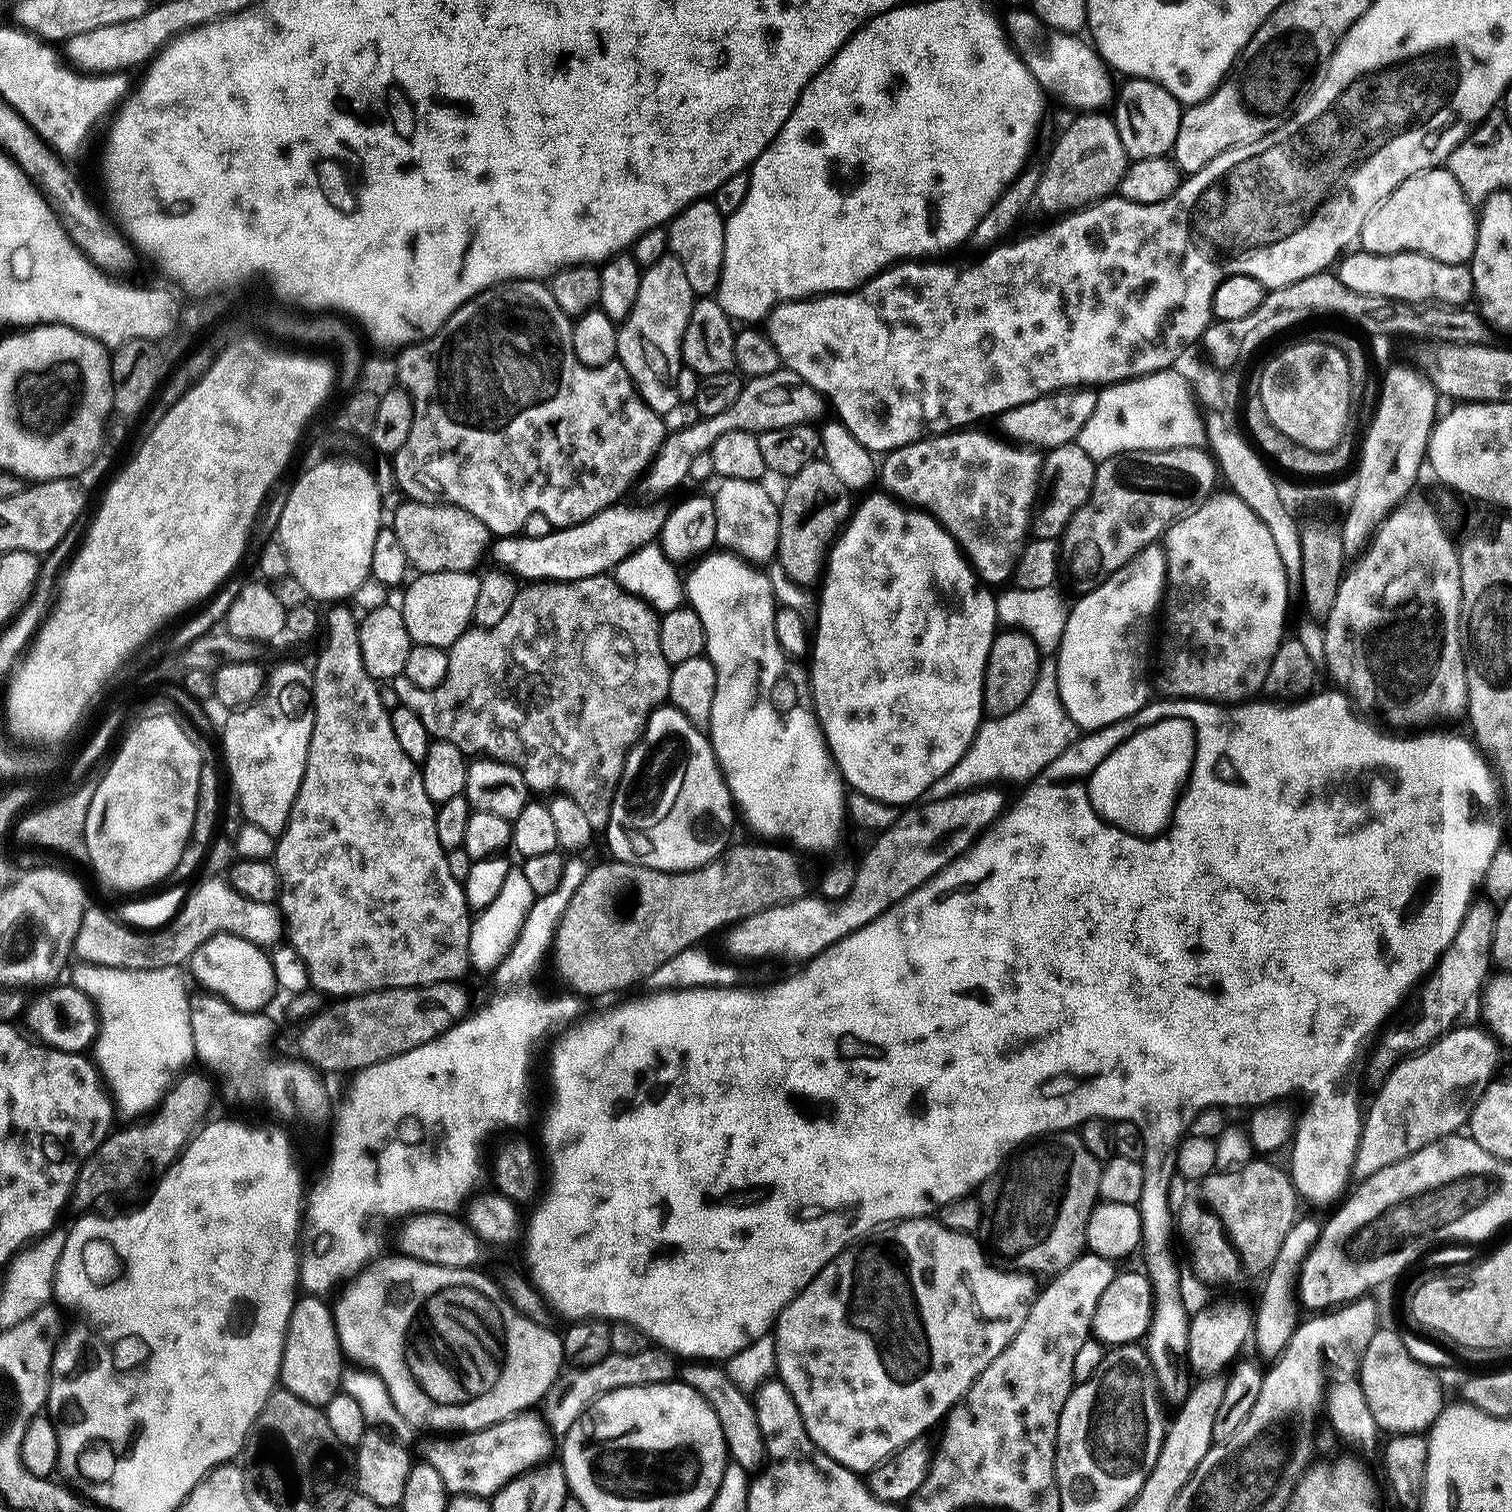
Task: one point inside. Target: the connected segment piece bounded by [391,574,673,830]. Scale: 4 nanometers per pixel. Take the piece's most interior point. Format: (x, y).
(562, 687)

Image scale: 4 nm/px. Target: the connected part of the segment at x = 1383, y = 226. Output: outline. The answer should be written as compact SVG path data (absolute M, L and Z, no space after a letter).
M1444 166L1431 168L1406 178L1406 182L1398 185L1368 215L1366 222L1362 222L1358 244L1363 251L1379 256L1389 256L1399 252L1417 252L1423 256L1434 258L1438 262L1467 265L1474 254L1477 219L1478 216L1473 205L1469 204L1466 194L1462 194L1462 186L1458 186L1458 182L1454 182L1454 174L1450 174L1447 167Z

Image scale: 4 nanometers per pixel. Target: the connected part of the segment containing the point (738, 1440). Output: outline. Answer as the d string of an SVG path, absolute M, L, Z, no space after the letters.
M688 1362L685 1364L688 1365L685 1368L683 1365L682 1368L683 1383L689 1384L695 1392L700 1392L702 1398L706 1398L708 1405L717 1414L723 1414L720 1416L720 1425L724 1431L724 1441L728 1444L731 1463L749 1474L759 1473L766 1464L764 1432L758 1426L756 1410L755 1407L750 1406L749 1397L737 1388L723 1367L712 1362Z

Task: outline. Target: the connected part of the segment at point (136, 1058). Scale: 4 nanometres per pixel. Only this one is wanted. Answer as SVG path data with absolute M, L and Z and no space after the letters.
M85 962L75 966L70 976L71 983L86 993L96 1007L98 1025L92 1044L93 1061L119 1115L121 1112L124 1116L136 1116L132 1118L143 1117L159 1105L164 1093L172 1087L172 1072L183 1073L188 1066L184 1064L194 1060L190 992L184 989L182 970L177 965L154 970L130 970Z

